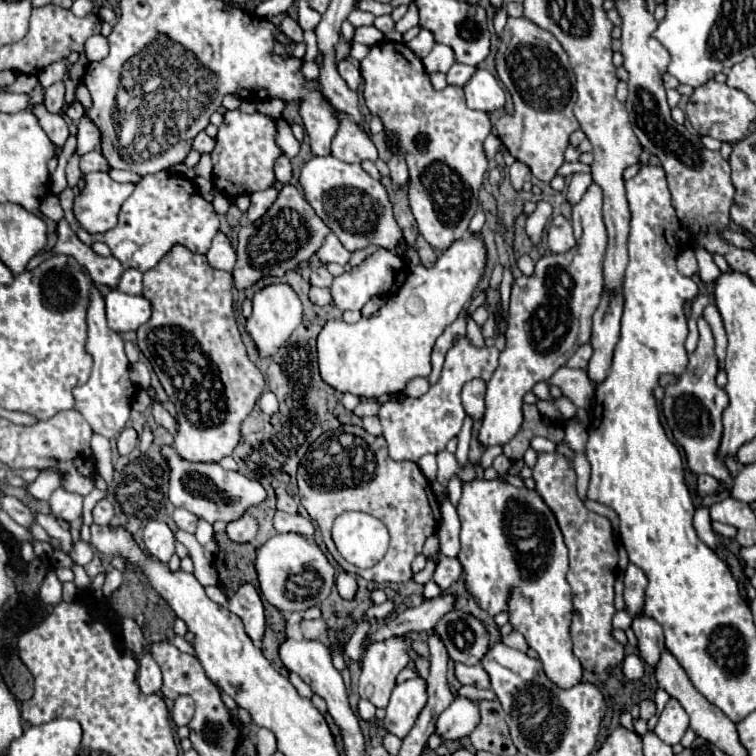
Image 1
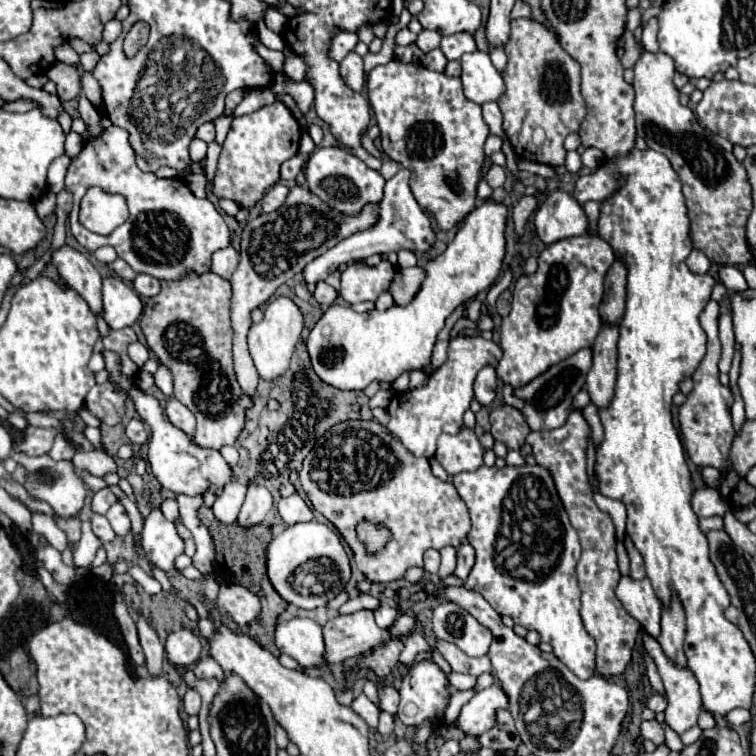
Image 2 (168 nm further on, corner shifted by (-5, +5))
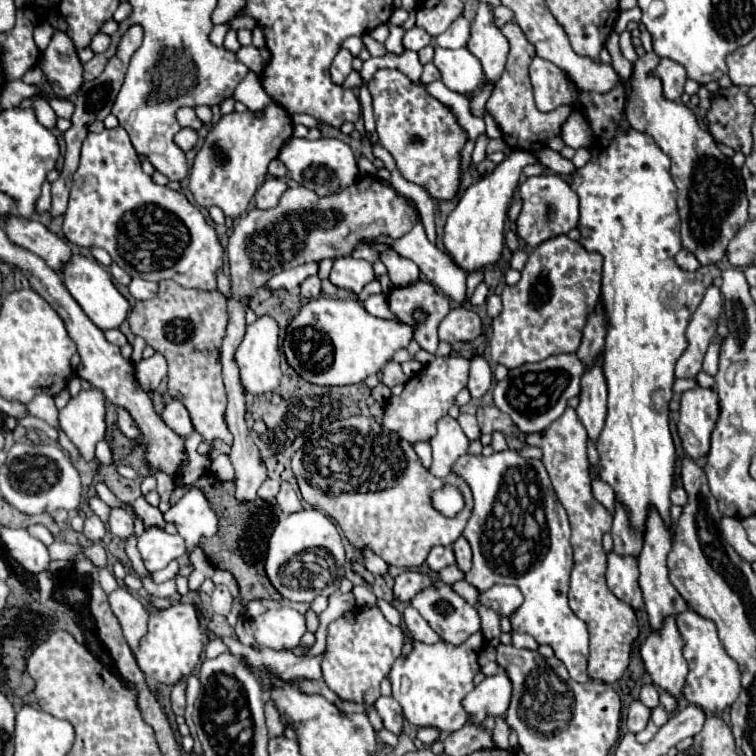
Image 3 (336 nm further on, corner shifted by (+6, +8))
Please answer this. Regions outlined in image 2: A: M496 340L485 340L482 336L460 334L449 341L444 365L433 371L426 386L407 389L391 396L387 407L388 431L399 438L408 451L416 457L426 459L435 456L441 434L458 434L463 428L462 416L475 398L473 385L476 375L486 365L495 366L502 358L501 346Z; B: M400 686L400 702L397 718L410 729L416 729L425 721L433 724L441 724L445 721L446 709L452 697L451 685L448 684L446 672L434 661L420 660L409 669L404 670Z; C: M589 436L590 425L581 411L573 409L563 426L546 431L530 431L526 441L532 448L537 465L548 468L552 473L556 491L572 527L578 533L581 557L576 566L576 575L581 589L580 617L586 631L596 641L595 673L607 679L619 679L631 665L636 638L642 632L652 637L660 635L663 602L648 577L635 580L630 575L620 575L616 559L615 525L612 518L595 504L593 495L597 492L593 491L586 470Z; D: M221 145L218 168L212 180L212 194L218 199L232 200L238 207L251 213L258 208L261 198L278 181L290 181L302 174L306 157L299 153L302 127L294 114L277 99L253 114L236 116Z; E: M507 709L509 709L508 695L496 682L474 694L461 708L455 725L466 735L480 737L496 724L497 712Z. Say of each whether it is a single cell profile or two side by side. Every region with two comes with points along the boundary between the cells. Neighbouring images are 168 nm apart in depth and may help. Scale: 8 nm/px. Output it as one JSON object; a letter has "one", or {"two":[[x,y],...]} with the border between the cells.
{"A":"one","B":"one","C":{"two":[[621,576],[615,587],[615,596],[638,622],[642,631]]},"D":{"two":[[299,153],[292,155],[279,168],[279,176],[282,180]]},"E":"one"}

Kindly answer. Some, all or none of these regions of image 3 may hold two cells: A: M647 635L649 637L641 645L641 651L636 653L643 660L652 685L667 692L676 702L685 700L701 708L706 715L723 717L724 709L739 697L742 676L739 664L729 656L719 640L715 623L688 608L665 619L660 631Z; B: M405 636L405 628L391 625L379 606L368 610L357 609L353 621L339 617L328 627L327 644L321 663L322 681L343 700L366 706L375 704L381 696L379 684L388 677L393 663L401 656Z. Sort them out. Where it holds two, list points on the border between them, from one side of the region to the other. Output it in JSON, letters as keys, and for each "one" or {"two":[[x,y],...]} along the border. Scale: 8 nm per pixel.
{"A":{"two":[[676,616],[675,625],[683,643],[681,653],[687,665],[683,699]]},"B":"one"}

